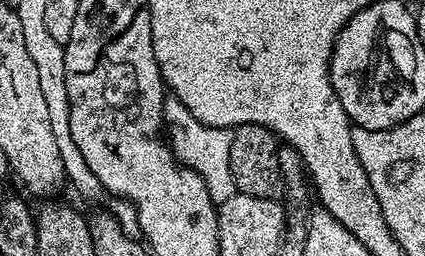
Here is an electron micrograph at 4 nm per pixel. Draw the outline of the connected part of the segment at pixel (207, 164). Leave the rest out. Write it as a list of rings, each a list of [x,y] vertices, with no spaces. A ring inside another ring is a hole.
[[[167,94],[162,106],[162,122],[174,158],[181,166],[190,168],[201,177],[204,185],[208,185],[208,193],[216,205],[221,203],[225,196],[235,194],[232,165],[230,164],[230,150],[234,136],[231,128],[209,127],[196,121],[196,117],[192,117],[192,113],[188,113],[184,101],[180,101],[172,94]]]

